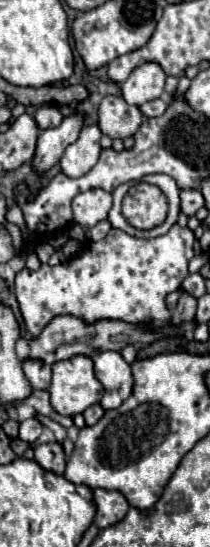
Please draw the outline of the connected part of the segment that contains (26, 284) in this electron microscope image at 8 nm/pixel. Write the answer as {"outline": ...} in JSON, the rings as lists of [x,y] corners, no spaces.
{"outline":[[[174,225],[166,235],[156,239],[136,239],[120,229],[110,229],[110,233],[96,243],[88,243],[78,255],[60,263],[56,267],[42,265],[38,271],[22,269],[16,275],[16,299],[32,337],[38,337],[42,329],[60,315],[72,315],[82,321],[98,323],[102,319],[124,321],[132,325],[150,325],[150,329],[162,329],[170,321],[170,311],[166,309],[166,295],[180,289],[182,279],[188,275],[188,261],[194,257],[194,233],[188,227]]]}

